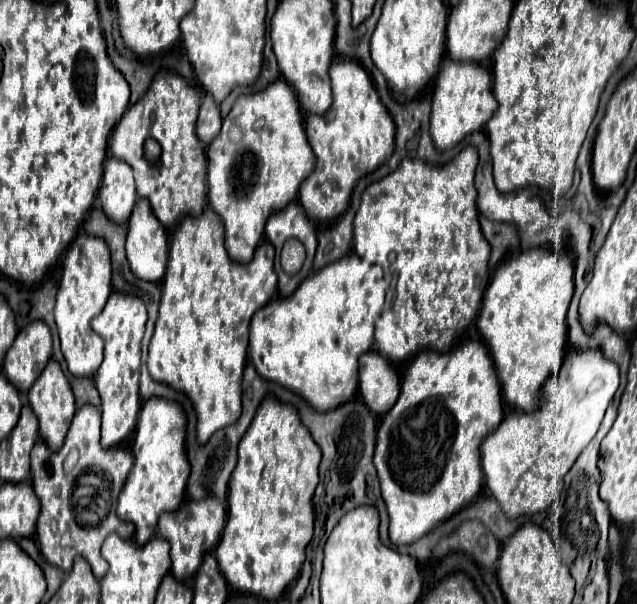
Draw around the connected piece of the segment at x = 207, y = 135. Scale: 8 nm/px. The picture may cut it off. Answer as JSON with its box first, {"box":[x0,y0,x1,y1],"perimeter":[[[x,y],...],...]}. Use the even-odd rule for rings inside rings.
{"box":[197,94,221,146],"perimeter":[[[203,94],[199,120],[197,120],[197,136],[207,146],[217,136],[217,130],[221,130],[219,104],[213,100],[211,94]]]}

